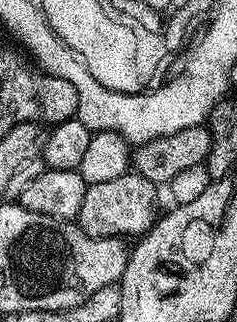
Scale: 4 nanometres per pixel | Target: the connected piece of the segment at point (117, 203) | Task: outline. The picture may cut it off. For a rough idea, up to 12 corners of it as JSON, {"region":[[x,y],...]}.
{"region":[[135,172],[88,186],[86,236],[129,240],[158,217],[157,183]]}

